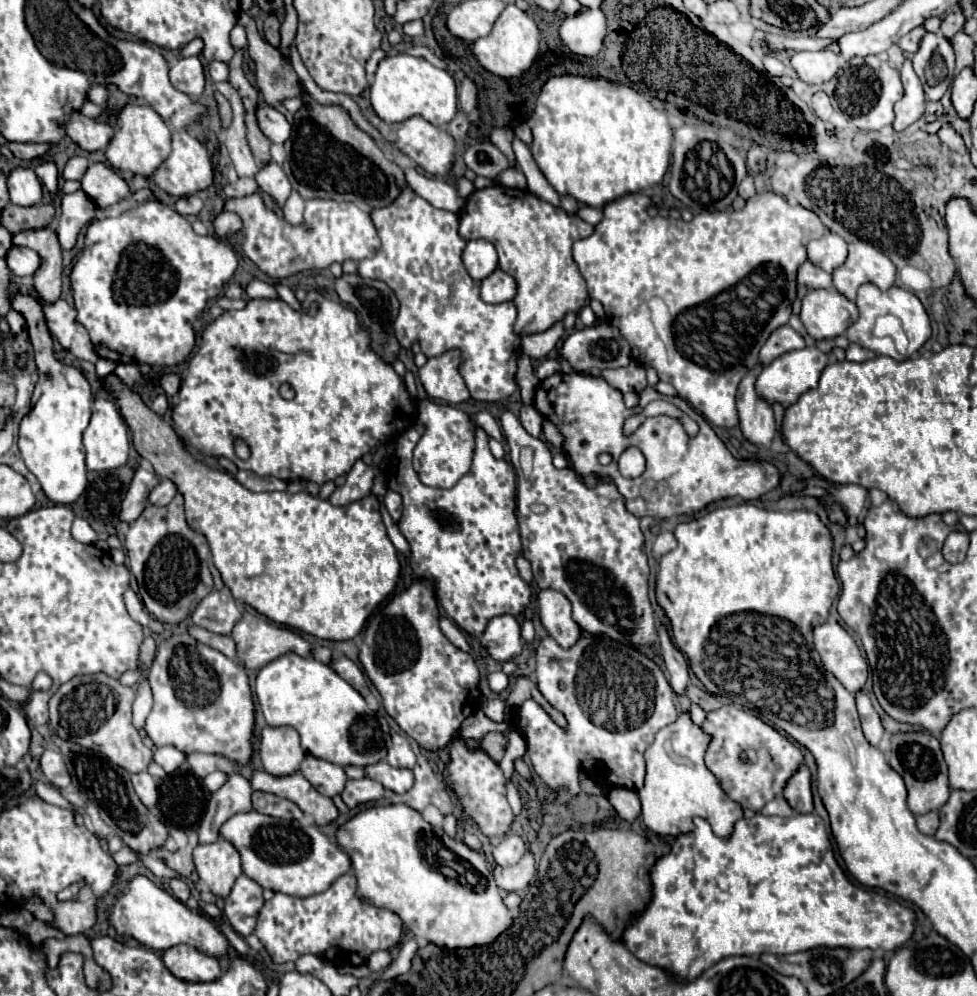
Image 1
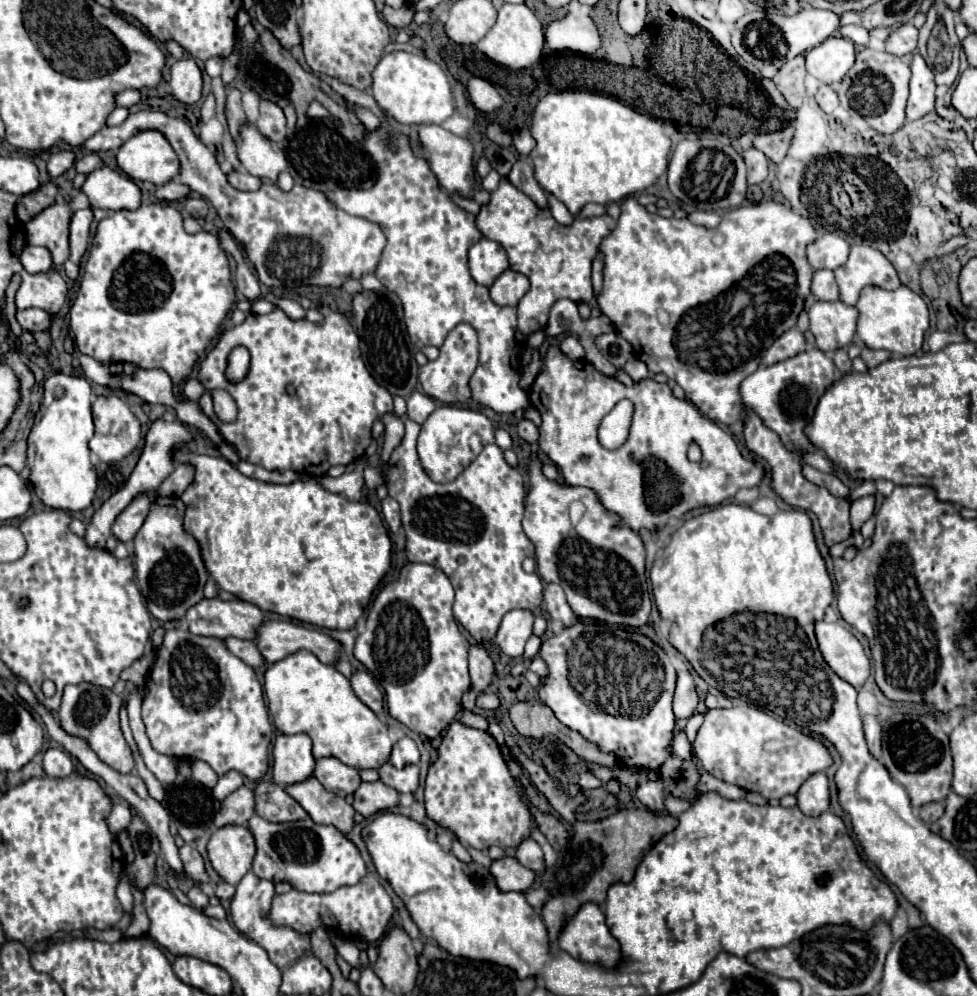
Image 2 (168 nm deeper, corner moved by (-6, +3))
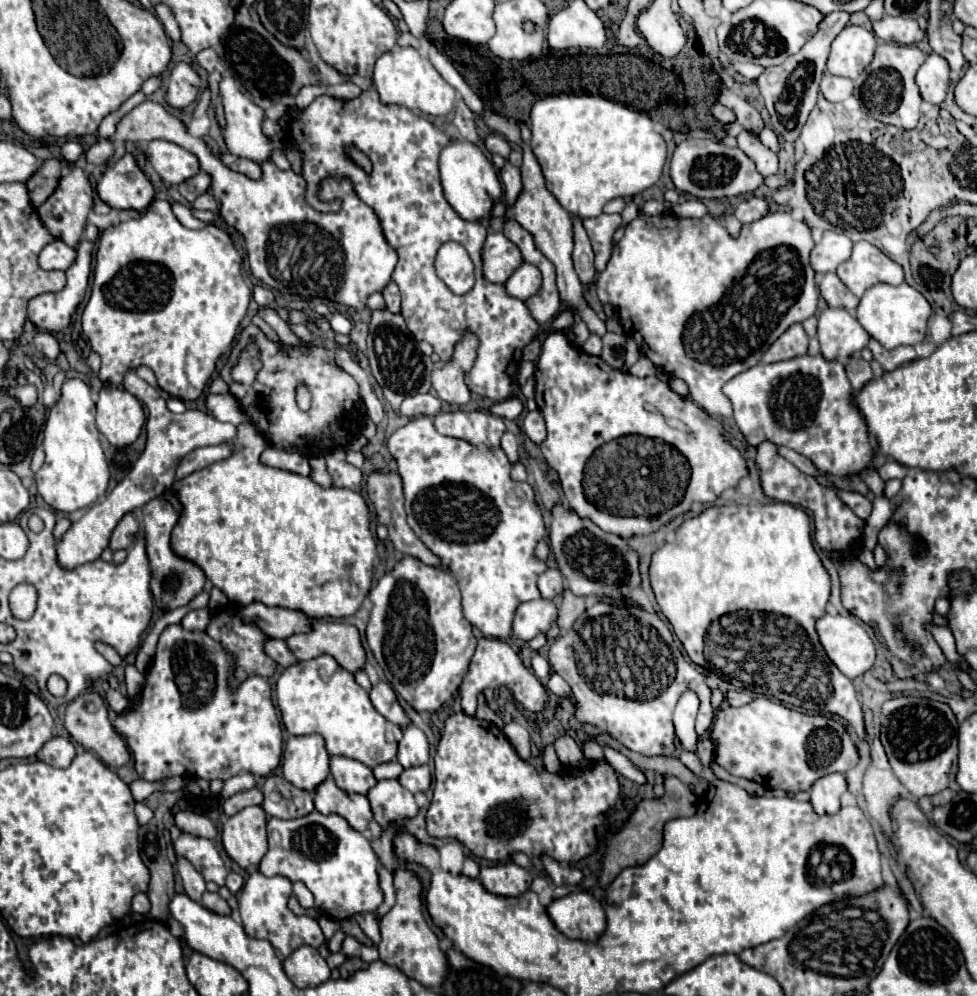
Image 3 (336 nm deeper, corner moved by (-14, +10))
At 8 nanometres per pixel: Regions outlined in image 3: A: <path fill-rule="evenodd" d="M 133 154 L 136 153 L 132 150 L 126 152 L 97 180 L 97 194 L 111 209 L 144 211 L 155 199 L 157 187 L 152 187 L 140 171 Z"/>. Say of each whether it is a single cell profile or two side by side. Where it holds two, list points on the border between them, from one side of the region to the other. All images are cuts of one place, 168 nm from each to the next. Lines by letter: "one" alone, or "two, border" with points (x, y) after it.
A: one

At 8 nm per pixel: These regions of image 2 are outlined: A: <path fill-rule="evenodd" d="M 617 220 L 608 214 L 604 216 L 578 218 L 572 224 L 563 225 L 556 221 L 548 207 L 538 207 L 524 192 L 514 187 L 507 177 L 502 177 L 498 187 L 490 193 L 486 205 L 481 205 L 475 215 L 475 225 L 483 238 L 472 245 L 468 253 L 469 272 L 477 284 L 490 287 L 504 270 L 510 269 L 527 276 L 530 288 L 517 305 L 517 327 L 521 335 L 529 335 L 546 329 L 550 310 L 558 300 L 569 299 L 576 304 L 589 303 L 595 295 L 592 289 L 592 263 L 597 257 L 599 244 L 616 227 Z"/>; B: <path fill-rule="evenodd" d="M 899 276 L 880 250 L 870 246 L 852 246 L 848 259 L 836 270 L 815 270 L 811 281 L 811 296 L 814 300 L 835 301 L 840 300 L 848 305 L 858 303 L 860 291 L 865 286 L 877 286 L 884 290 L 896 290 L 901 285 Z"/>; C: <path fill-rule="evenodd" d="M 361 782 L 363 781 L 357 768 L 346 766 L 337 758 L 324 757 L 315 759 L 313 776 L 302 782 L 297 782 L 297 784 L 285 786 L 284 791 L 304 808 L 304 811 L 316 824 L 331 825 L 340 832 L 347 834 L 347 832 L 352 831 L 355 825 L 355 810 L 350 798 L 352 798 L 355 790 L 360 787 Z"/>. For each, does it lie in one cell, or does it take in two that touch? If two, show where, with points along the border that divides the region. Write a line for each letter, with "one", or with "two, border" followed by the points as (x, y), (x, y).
A: two, border (483, 237), (495, 240), (503, 248), (509, 268)
B: two, border (833, 271), (837, 285), (839, 299)
C: two, border (313, 775), (331, 793), (349, 798)

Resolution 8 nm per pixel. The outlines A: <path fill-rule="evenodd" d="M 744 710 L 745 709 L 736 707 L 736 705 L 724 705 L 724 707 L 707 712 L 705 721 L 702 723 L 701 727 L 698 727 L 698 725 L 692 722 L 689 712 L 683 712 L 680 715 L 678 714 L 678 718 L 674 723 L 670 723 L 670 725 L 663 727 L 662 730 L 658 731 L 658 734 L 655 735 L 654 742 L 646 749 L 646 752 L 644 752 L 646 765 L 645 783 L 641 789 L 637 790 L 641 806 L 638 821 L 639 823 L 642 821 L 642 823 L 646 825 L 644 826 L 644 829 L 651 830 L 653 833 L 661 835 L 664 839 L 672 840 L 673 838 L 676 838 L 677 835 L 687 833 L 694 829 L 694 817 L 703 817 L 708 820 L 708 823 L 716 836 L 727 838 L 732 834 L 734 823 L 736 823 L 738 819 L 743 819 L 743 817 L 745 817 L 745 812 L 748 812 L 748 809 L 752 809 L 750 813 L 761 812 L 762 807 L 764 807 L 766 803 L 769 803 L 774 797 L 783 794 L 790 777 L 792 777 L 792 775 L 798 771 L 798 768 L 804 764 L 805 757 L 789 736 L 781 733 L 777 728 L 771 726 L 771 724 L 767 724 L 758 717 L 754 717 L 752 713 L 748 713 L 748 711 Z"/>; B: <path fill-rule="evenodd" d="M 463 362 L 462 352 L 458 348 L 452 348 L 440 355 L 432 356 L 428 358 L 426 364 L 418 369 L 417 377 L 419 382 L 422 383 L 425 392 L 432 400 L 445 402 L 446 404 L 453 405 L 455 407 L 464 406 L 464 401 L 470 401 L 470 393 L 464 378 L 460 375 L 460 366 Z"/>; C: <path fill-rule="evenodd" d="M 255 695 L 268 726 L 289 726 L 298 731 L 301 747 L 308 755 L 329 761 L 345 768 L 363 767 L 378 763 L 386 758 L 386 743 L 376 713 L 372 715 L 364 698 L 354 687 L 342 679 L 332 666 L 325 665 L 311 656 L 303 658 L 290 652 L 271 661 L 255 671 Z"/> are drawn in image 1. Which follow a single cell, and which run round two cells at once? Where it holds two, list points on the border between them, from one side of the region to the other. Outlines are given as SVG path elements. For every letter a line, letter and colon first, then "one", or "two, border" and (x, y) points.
A: two, border (701, 727), (710, 738), (703, 755), (705, 766), (713, 775), (718, 785), (745, 811)
B: one
C: one

